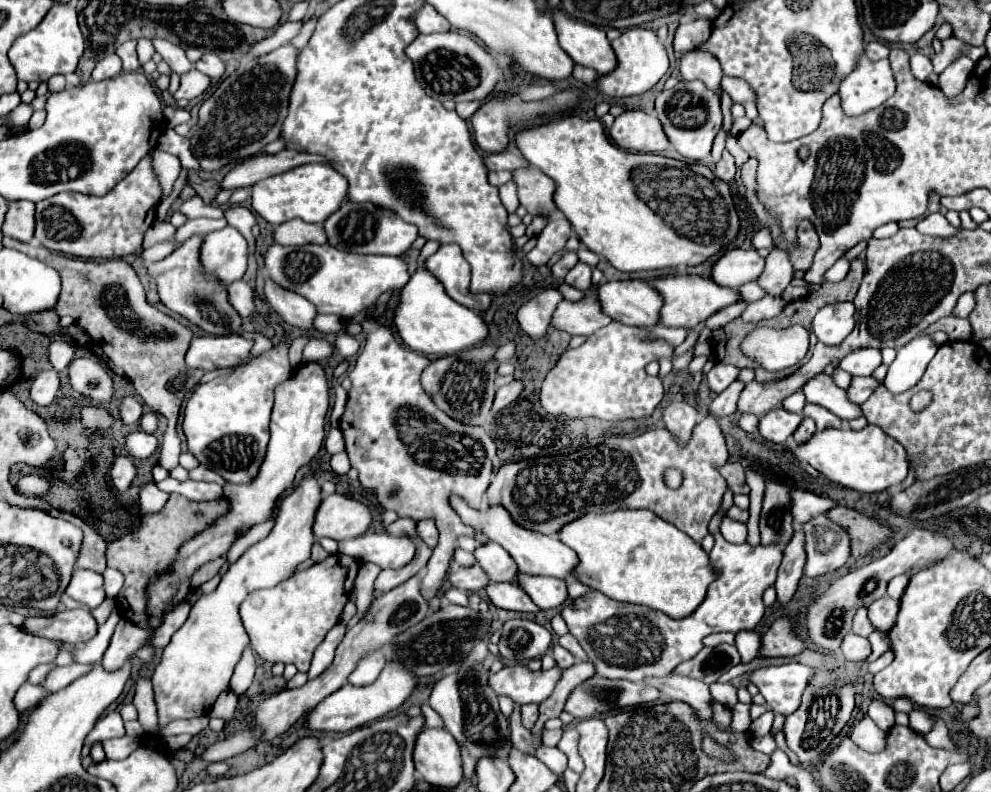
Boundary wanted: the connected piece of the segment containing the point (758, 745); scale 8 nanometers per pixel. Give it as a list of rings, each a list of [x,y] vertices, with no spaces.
[[[767,734],[767,736],[759,736],[759,738],[751,738],[751,748],[757,752],[763,752],[763,754],[771,754],[777,748],[777,744],[775,744],[773,736]]]

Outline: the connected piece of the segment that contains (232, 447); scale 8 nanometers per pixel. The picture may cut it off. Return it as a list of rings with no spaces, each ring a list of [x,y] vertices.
[[[281,342],[269,352],[239,364],[233,374],[199,384],[185,406],[183,432],[189,452],[231,484],[249,484],[263,464],[269,442],[273,390],[281,380],[291,376],[287,352],[289,342]]]

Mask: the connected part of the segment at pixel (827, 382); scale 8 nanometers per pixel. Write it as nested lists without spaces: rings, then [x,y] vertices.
[[[827,374],[815,376],[809,384],[805,384],[805,388],[801,392],[807,396],[807,402],[821,404],[823,408],[831,410],[841,420],[853,420],[862,416],[861,408],[857,404],[853,404],[847,398],[847,392],[841,390],[833,382],[833,378]]]

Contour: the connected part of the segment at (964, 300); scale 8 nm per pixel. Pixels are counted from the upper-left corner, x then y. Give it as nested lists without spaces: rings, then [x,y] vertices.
[[[965,292],[963,296],[961,296],[961,300],[957,302],[957,308],[953,310],[953,316],[959,316],[959,318],[967,318],[969,316],[969,312],[975,308],[975,294],[973,292]]]

